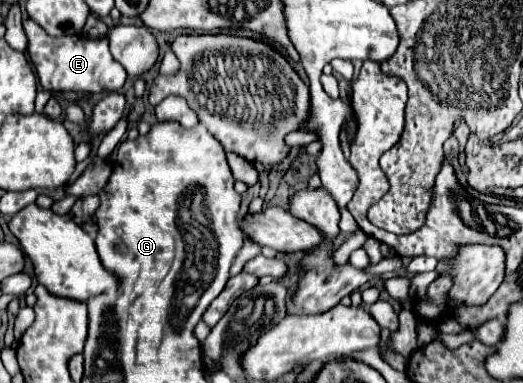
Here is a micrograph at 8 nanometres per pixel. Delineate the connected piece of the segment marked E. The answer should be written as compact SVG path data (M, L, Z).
M25 20L23 28L27 32L29 38L29 48L27 54L31 58L31 62L35 64L37 70L37 78L41 82L41 86L47 92L87 92L87 94L101 94L101 92L115 92L125 84L127 72L125 68L111 56L109 52L109 40L105 38L87 38L87 42L81 36L49 36L39 24L35 24L33 20Z

